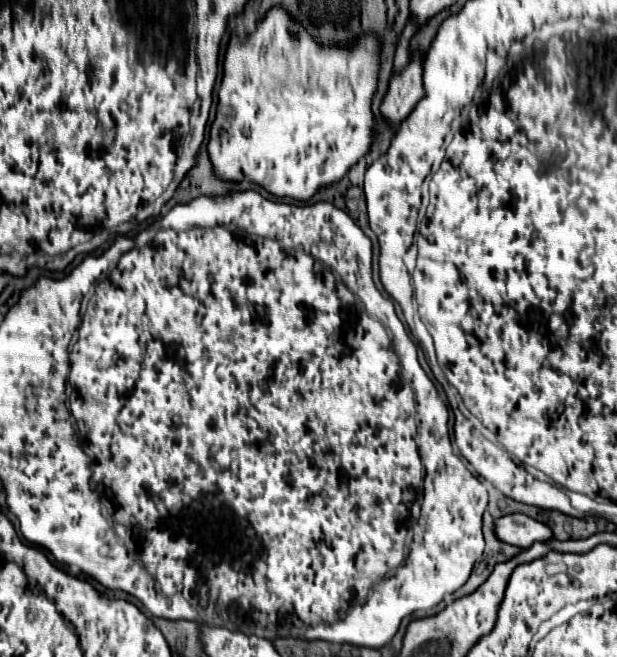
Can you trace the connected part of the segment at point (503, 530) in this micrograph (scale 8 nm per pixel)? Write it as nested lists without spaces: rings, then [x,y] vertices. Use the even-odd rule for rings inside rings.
[[[508,514],[496,520],[496,536],[512,546],[530,548],[534,542],[552,540],[552,528],[526,514]]]

